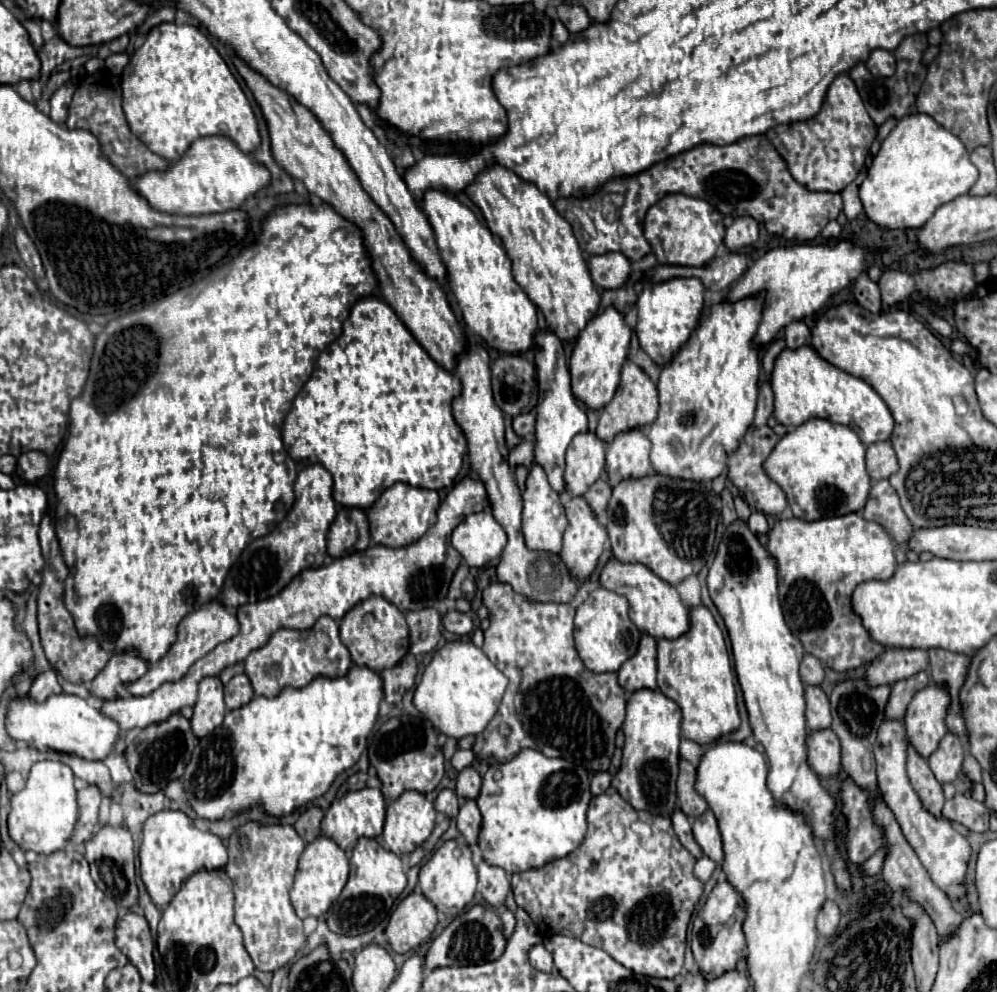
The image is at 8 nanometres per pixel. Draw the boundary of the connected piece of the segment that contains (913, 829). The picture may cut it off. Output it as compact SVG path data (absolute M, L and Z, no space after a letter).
M885 719L879 727L879 735L875 741L875 761L877 761L877 781L879 791L885 803L891 807L895 819L899 821L905 839L917 853L919 861L931 875L933 883L949 895L949 899L957 899L965 895L963 879L967 873L967 863L971 857L971 847L967 839L953 829L951 821L943 817L935 817L929 813L923 803L919 801L911 781L907 777L907 741L905 741L905 727L897 719Z

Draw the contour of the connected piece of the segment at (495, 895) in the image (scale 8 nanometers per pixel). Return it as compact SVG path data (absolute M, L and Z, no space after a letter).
M481 861L477 865L479 871L479 885L477 891L483 895L483 899L493 905L493 907L501 907L505 903L507 893L511 891L511 881L507 877L507 873L501 867L491 867L485 861Z

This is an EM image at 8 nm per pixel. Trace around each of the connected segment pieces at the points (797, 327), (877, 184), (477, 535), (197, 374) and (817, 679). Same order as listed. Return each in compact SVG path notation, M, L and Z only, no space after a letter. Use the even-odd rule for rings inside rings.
M795 321L791 323L787 329L785 329L785 343L787 343L787 349L799 349L803 345L809 343L809 327L803 323L803 321Z
M925 113L905 115L881 143L879 153L873 157L873 163L867 171L867 177L859 189L859 197L867 217L879 227L887 229L919 229L937 207L953 201L959 195L965 195L977 181L977 167L969 161L969 153L963 143L949 133L945 127L935 123Z
M481 511L455 527L451 543L469 567L483 567L501 555L507 545L507 533L489 511Z
M301 203L301 205L279 205L275 207L261 223L261 233L257 235L257 241L245 249L239 251L239 255L235 259L231 259L229 263L217 267L215 271L209 271L207 277L151 303L149 307L143 307L139 311L131 311L127 315L121 315L113 321L109 321L105 325L105 329L95 337L95 351L93 351L93 357L91 357L91 371L89 371L89 379L85 383L85 389L83 393L71 401L71 425L69 425L69 439L65 441L63 445L63 451L59 455L59 461L57 461L57 469L55 469L55 491L57 491L57 499L59 499L59 505L57 505L57 537L59 537L59 543L61 543L61 551L63 551L63 559L69 567L69 577L67 577L67 583L65 583L65 607L69 609L69 613L73 615L75 619L75 627L79 627L79 633L81 635L97 635L99 639L99 645L107 651L107 653L117 653L117 651L127 651L127 649L139 649L139 653L143 655L143 659L147 659L149 663L157 663L171 647L171 643L175 643L175 635L177 635L177 625L181 623L181 619L185 615L189 615L191 611L197 611L201 609L203 605L207 605L209 601L217 599L219 593L221 593L221 587L223 587L223 579L227 575L227 567L229 567L229 561L231 559L225 559L227 563L221 567L221 557L233 557L233 561L241 555L241 551L253 541L253 539L259 539L263 537L265 533L269 533L275 525L279 525L285 515L289 513L289 509L293 507L293 501L295 501L295 493L293 493L293 483L297 479L297 467L295 467L295 461L287 455L285 447L283 447L283 439L281 439L281 427L283 427L283 419L287 415L287 411L291 409L291 403L295 399L295 395L299 393L299 389L303 387L303 383L311 377L311 371L315 367L315 361L319 357L321 351L325 351L325 347L329 343L333 343L337 337L339 337L339 331L343 331L343 321L349 317L349 311L351 307L359 301L359 299L365 299L365 297L371 297L375 295L375 291L379 289L379 281L377 281L377 275L371 267L371 257L363 245L363 231L347 221L345 217L341 217L331 205L327 203L321 203L321 205L307 205L307 203ZM65 515L73 515L75 521L77 521L77 527L75 529L65 529L61 525L63 517Z
M805 655L801 661L801 679L805 685L819 685L825 677L823 665L817 657L813 655Z

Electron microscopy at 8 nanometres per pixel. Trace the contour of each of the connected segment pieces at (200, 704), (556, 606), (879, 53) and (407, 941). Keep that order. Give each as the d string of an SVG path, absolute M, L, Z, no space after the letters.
M207 677L199 683L199 697L193 709L191 727L195 737L205 737L213 729L217 729L225 719L225 701L223 701L223 685L219 677Z
M491 583L485 591L483 591L483 605L489 609L489 629L485 631L485 643L483 643L483 651L485 655L495 663L495 667L509 679L507 691L503 695L503 701L495 713L495 717L489 721L489 725L475 737L473 743L473 753L477 759L489 759L493 757L499 763L507 763L511 761L521 749L537 749L547 757L563 757L565 761L573 761L575 765L587 769L589 773L603 773L609 771L611 765L611 757L615 751L615 733L617 729L623 725L625 721L625 707L627 707L627 699L625 699L625 691L619 687L617 683L617 673L593 673L589 669L585 669L583 661L577 655L577 649L573 645L573 617L575 617L575 607L571 603L541 603L541 601L531 601L527 597L523 597L521 593L513 591L511 585L507 583Z
M875 49L865 65L875 77L891 77L895 73L895 57L885 49Z
M421 893L407 895L393 911L385 929L395 953L407 953L427 943L437 927L437 909Z

